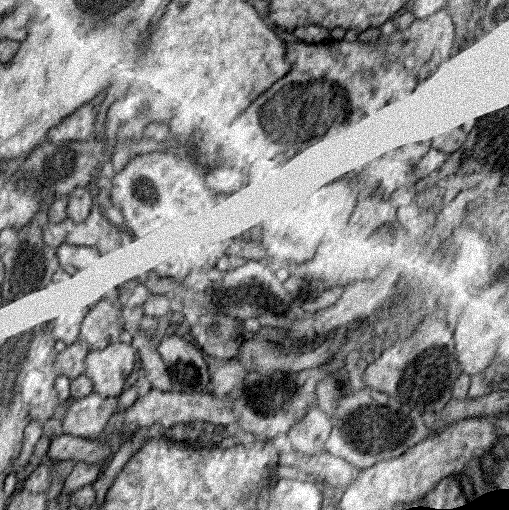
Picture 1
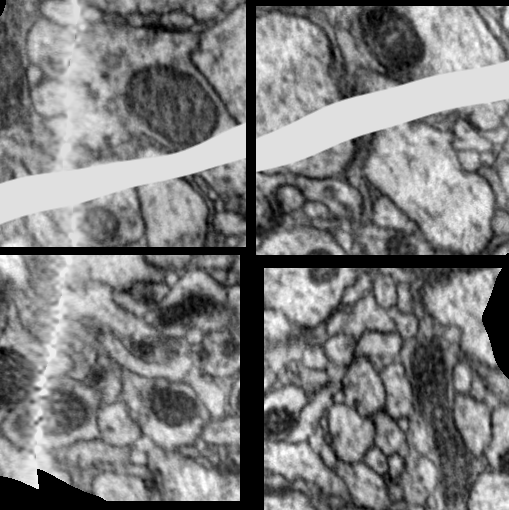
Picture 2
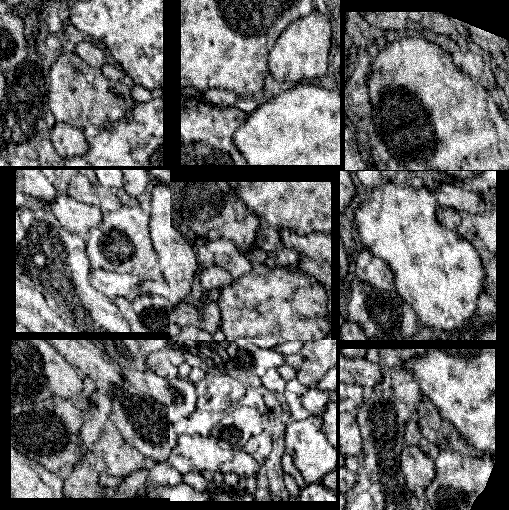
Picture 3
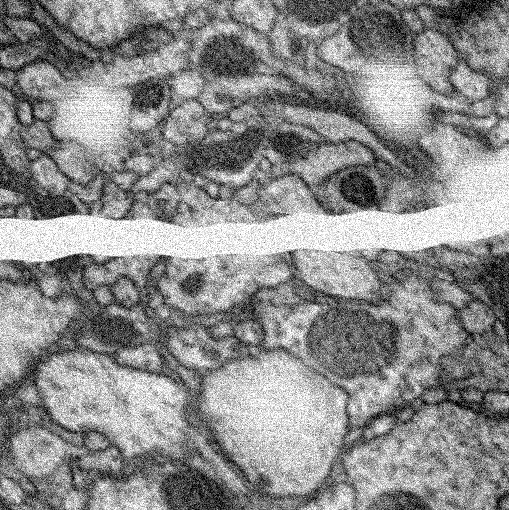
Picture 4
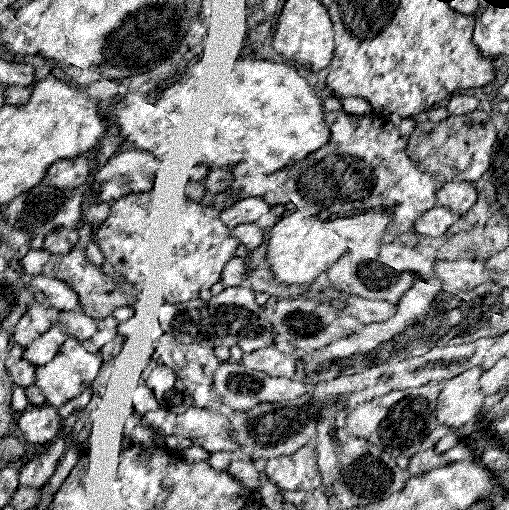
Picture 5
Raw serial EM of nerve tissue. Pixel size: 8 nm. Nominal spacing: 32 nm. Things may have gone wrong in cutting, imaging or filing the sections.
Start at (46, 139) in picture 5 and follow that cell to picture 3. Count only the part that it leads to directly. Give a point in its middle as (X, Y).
(438, 272)

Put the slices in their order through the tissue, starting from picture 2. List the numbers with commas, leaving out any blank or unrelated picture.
2, 1, 4, 3, 5

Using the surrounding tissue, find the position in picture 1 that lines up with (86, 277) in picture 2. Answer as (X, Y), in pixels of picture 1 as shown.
(367, 277)

